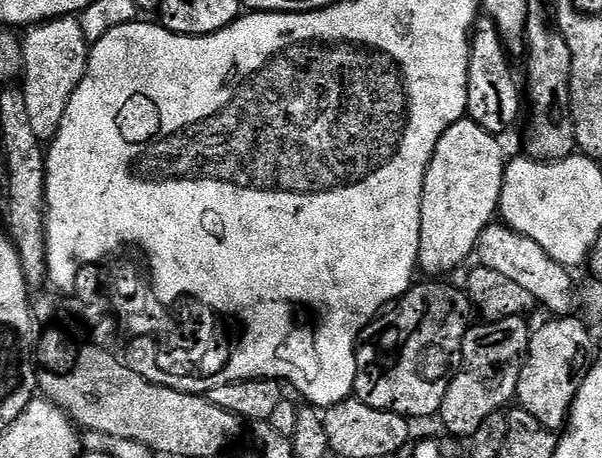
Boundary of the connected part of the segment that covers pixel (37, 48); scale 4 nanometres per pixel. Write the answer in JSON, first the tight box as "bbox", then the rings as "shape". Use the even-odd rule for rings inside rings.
{"bbox":[20,16,91,140],"shape":[[[74,16],[39,22],[21,35],[22,73],[20,89],[36,136],[49,140],[60,128],[70,98],[86,74],[91,43],[87,42],[79,19]]]}

